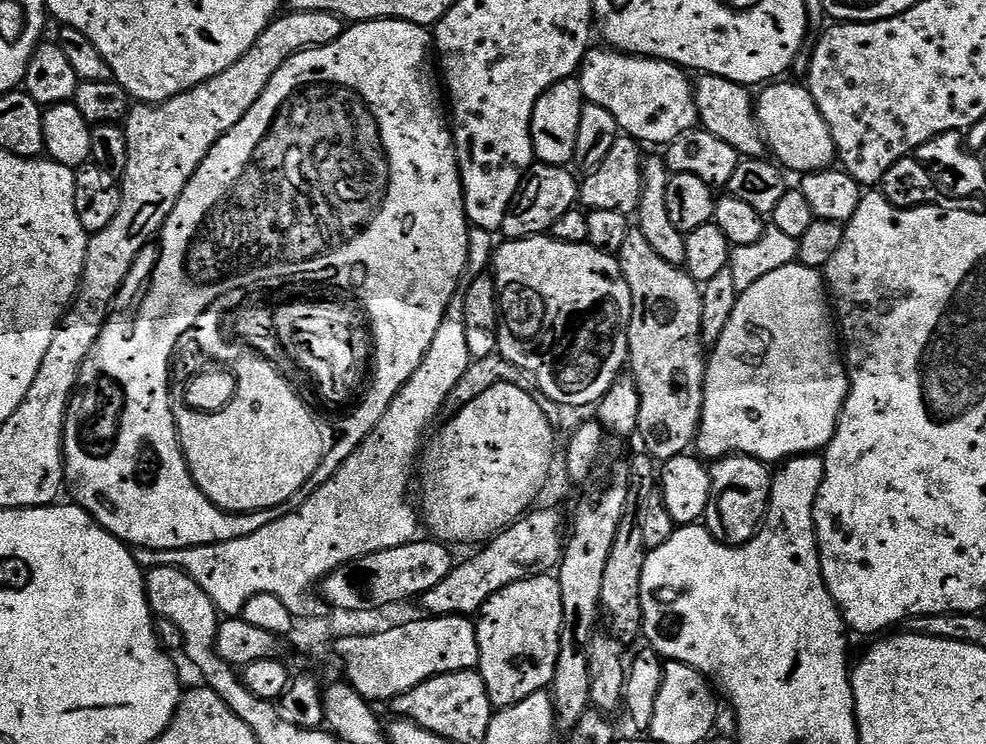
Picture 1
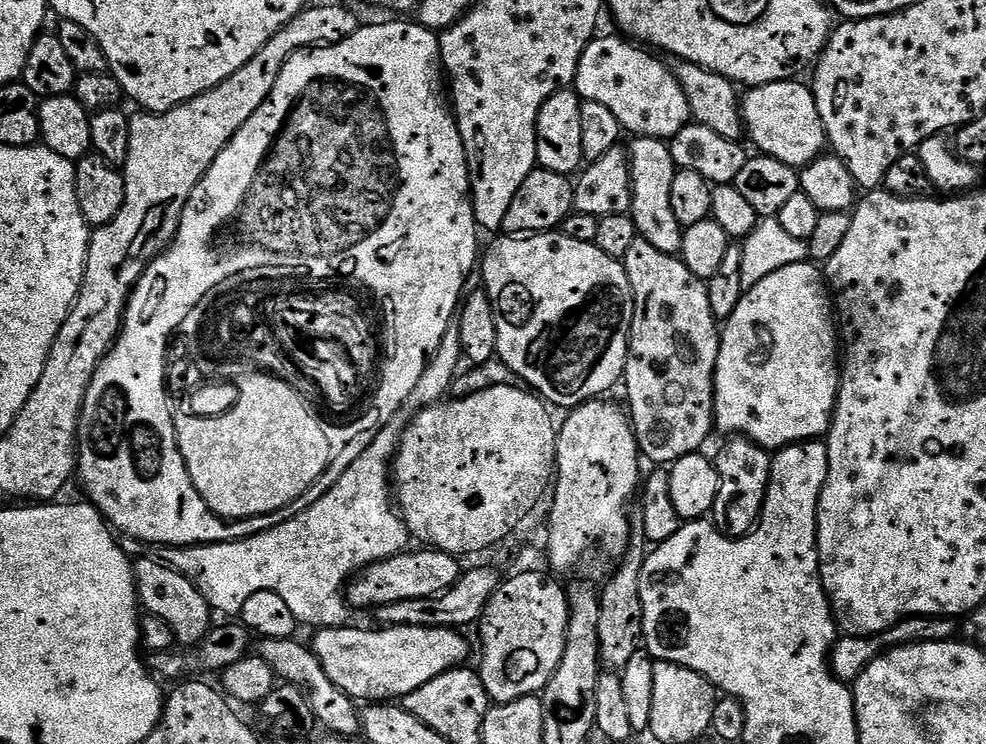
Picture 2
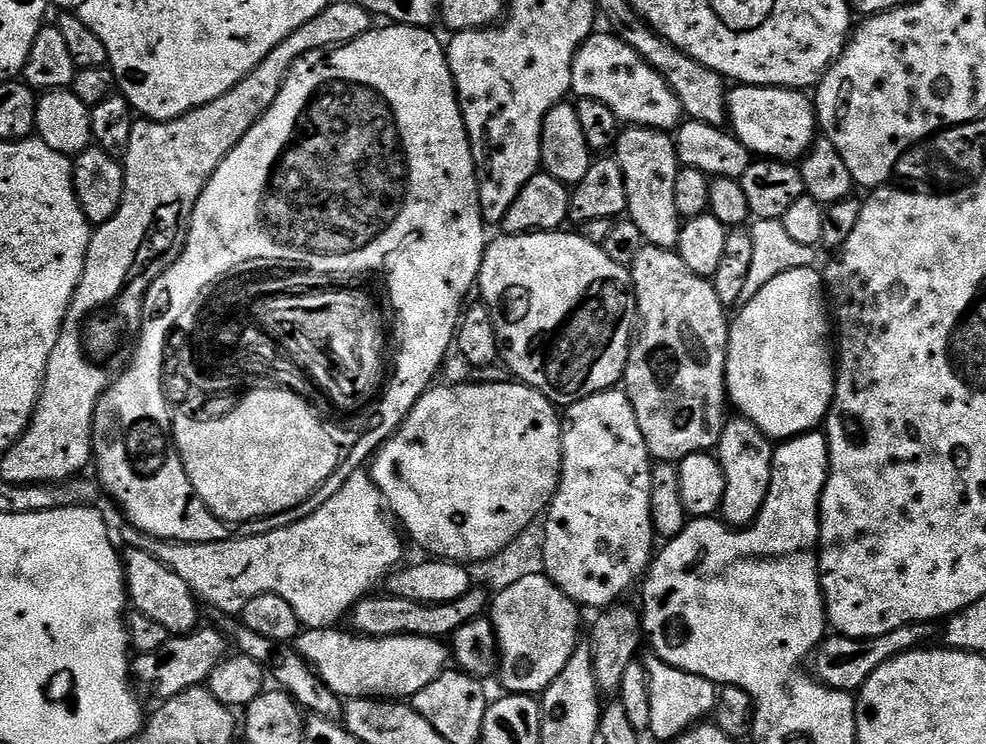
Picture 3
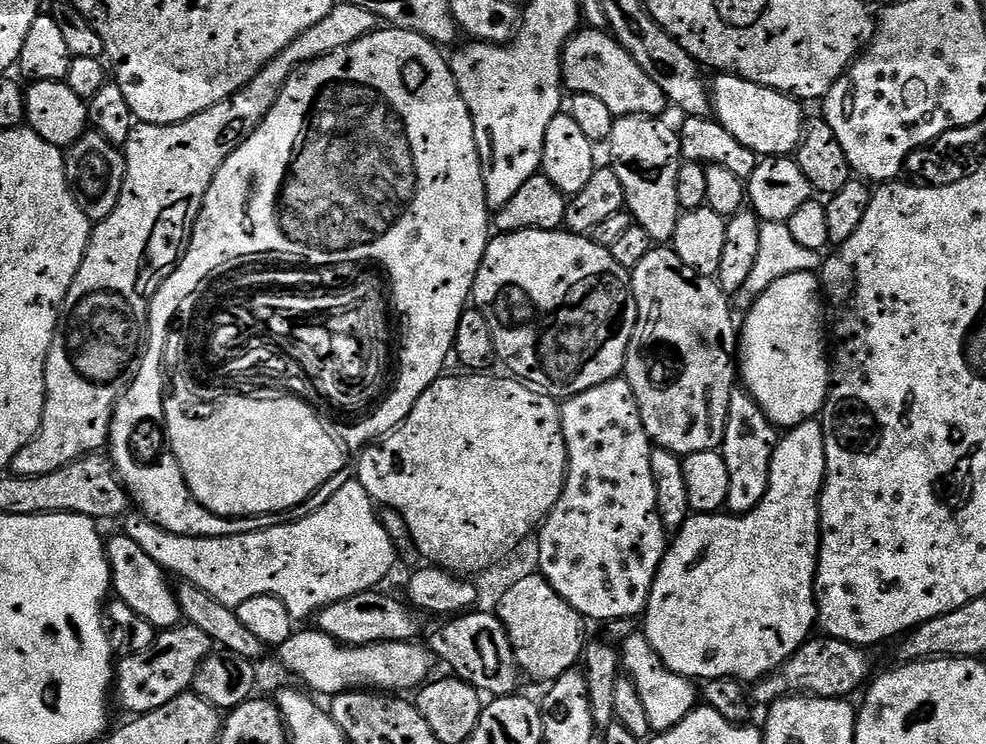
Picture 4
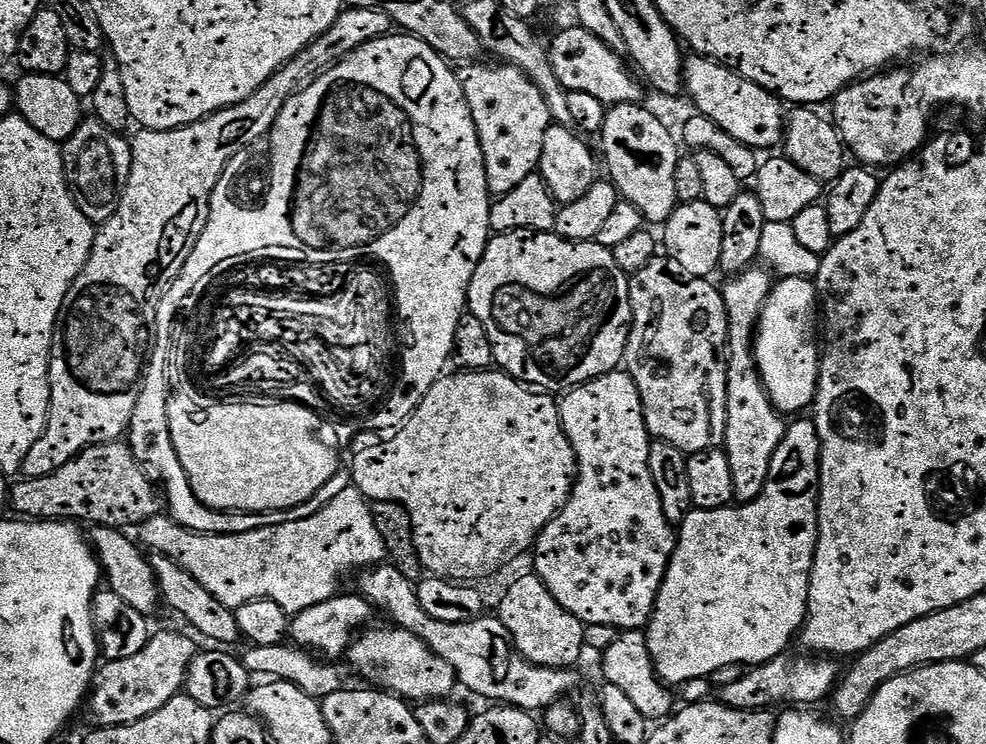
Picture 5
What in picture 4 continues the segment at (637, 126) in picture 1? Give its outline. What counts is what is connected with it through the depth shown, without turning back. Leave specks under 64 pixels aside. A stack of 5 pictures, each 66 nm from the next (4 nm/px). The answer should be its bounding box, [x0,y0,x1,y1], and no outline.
[563,30,670,118]

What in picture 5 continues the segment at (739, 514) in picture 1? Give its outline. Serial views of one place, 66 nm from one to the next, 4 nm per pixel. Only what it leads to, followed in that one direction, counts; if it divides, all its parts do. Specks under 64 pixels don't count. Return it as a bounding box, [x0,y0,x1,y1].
[722,266,788,504]

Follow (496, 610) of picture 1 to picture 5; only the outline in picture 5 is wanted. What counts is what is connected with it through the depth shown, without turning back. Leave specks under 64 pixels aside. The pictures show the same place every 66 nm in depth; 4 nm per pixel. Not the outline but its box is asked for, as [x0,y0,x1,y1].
[498,574,586,668]

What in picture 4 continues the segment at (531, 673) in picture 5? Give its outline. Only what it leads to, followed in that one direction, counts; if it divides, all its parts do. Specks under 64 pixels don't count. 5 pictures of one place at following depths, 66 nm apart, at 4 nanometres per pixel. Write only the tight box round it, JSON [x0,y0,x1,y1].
[426,611,522,697]

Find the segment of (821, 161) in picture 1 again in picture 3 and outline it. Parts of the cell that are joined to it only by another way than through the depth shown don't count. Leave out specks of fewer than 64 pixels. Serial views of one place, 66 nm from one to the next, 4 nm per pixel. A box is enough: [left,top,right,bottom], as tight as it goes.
[727,84,818,162]

